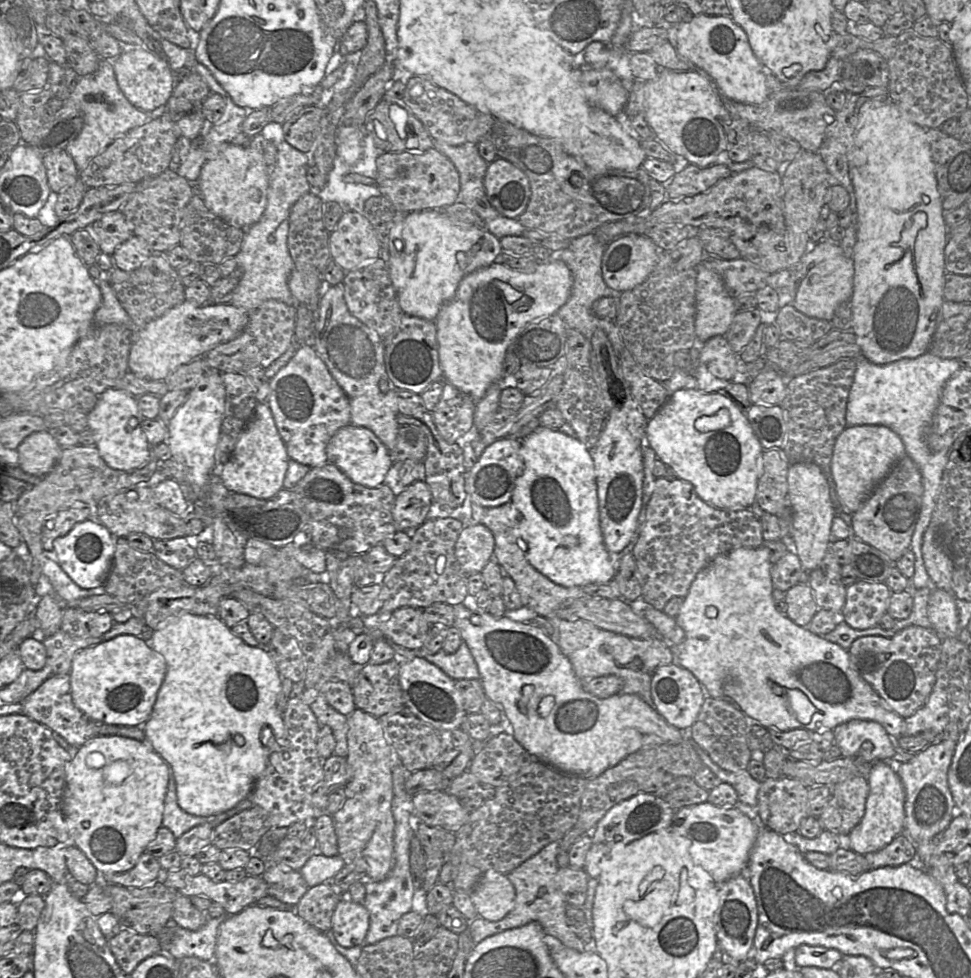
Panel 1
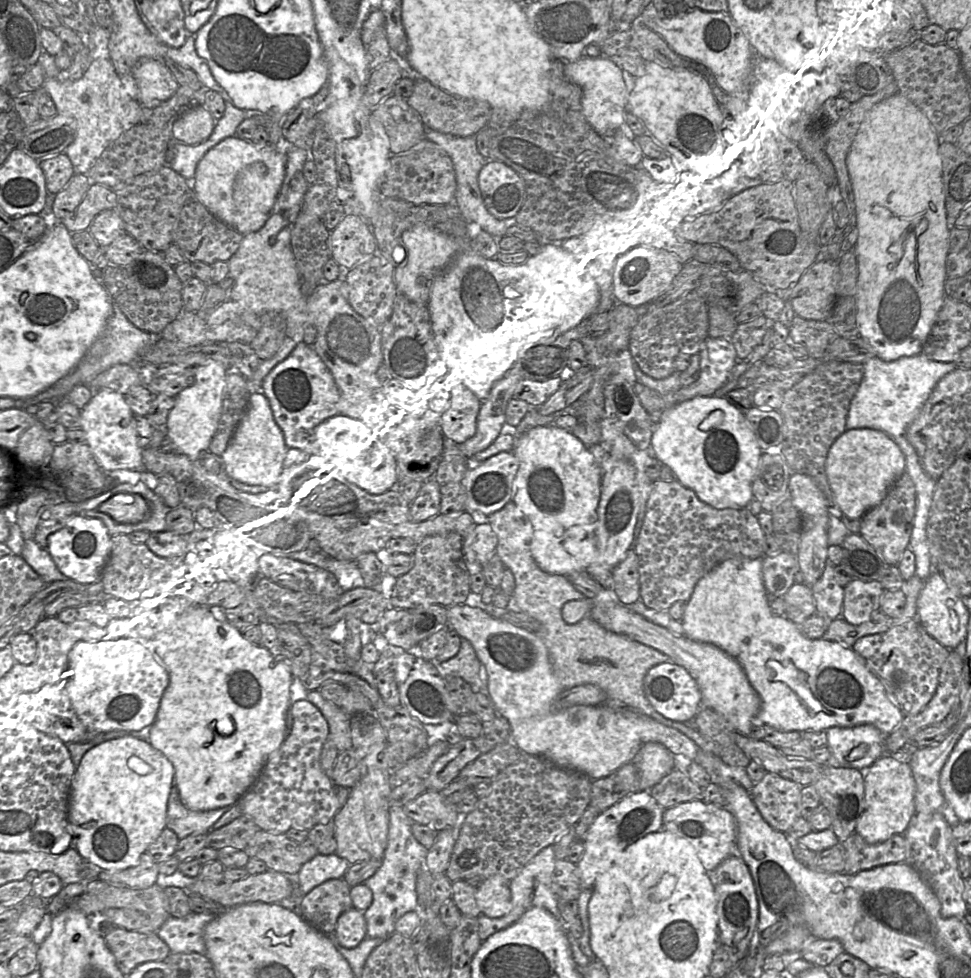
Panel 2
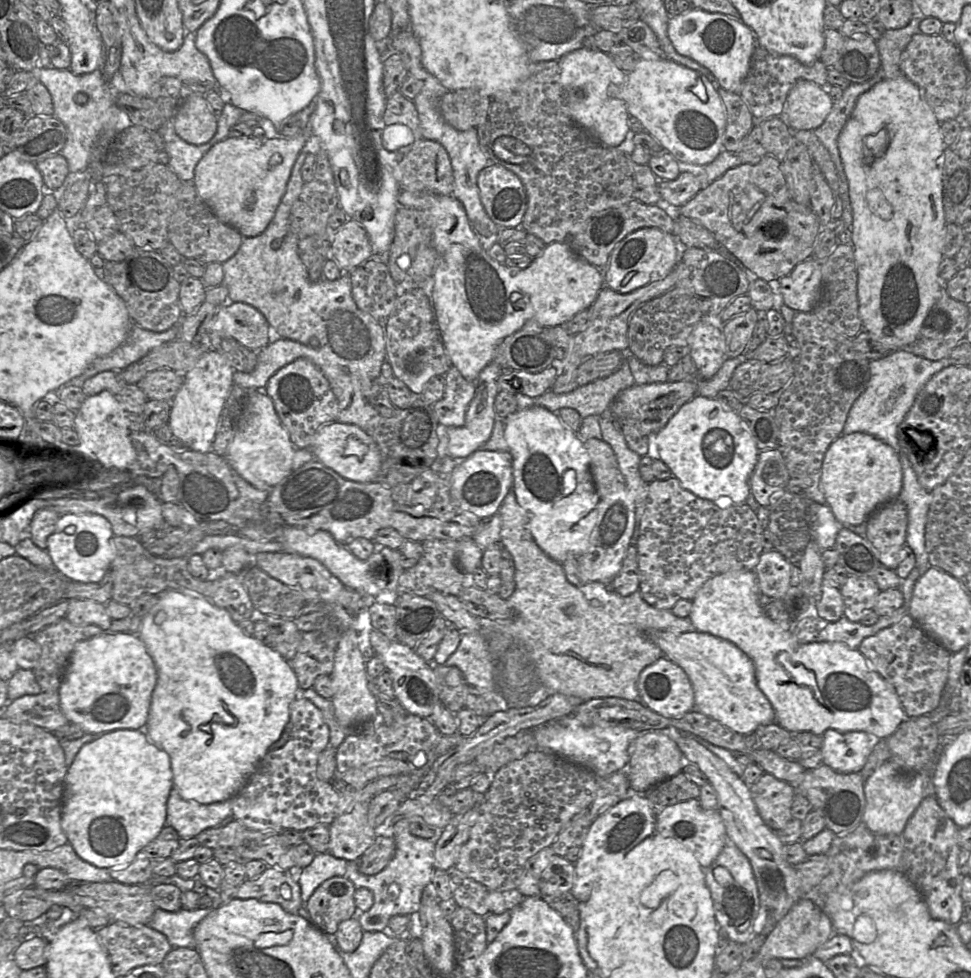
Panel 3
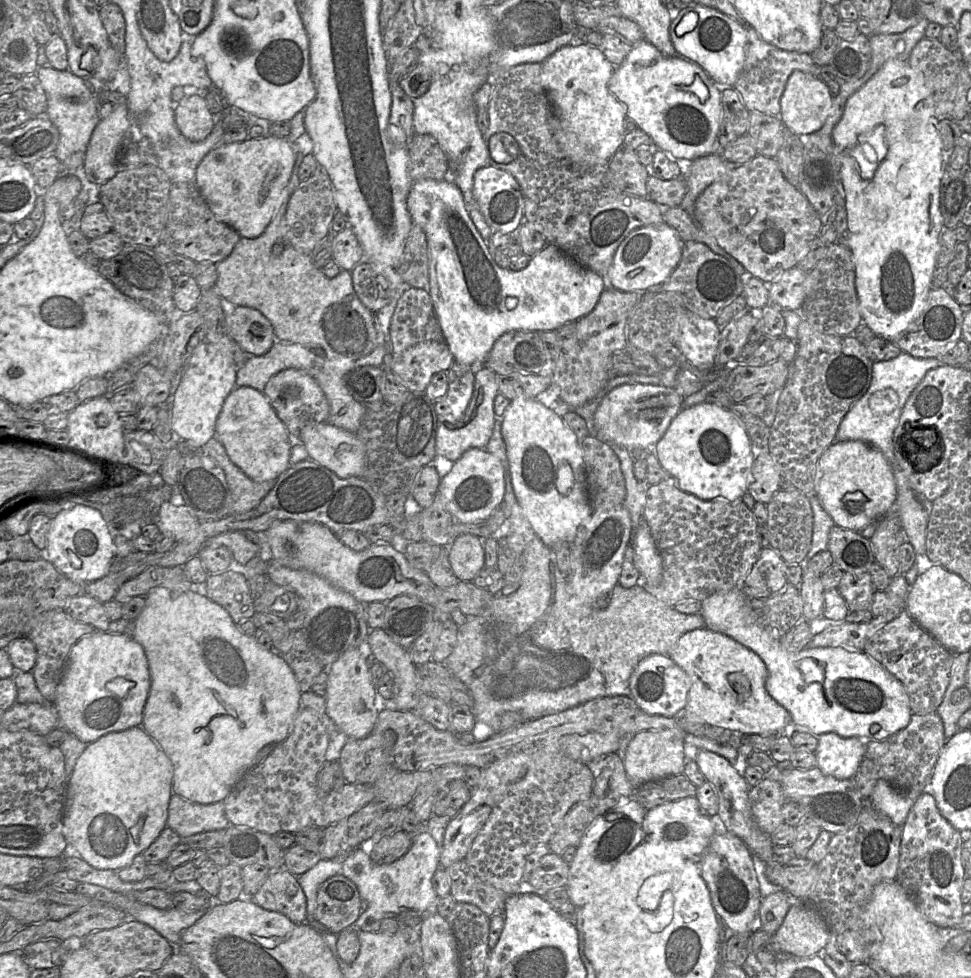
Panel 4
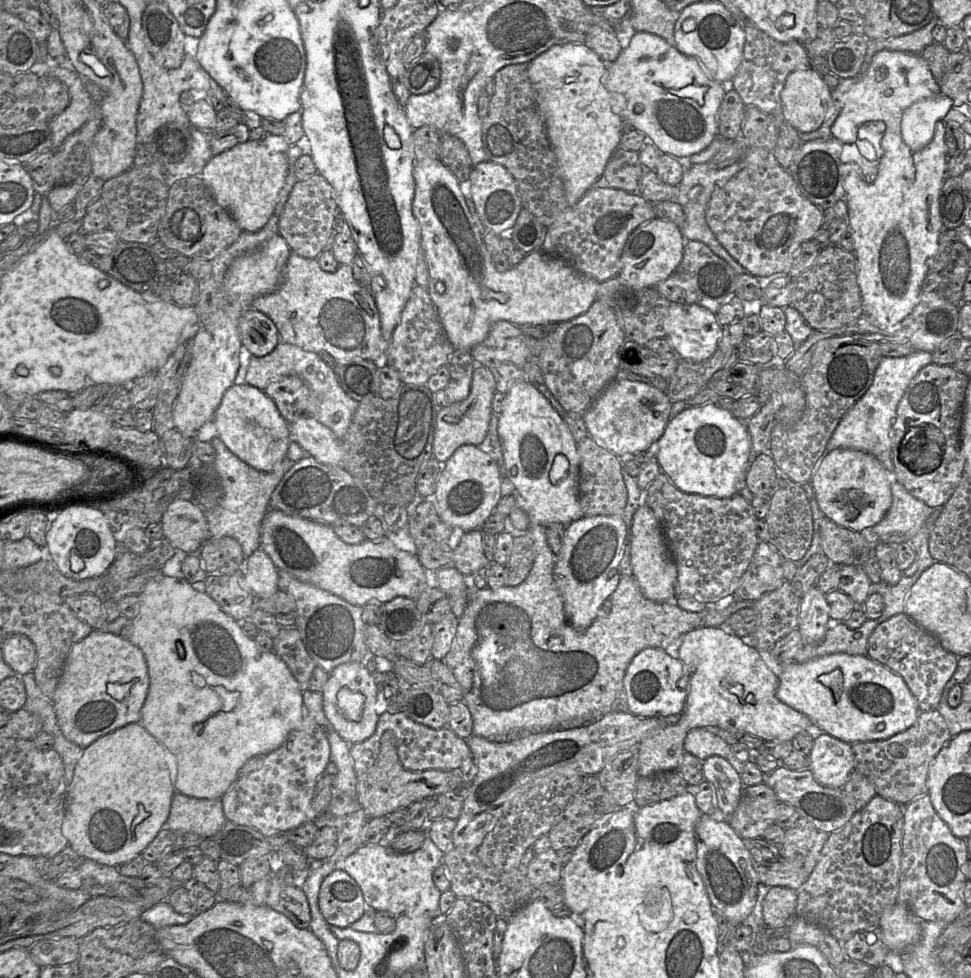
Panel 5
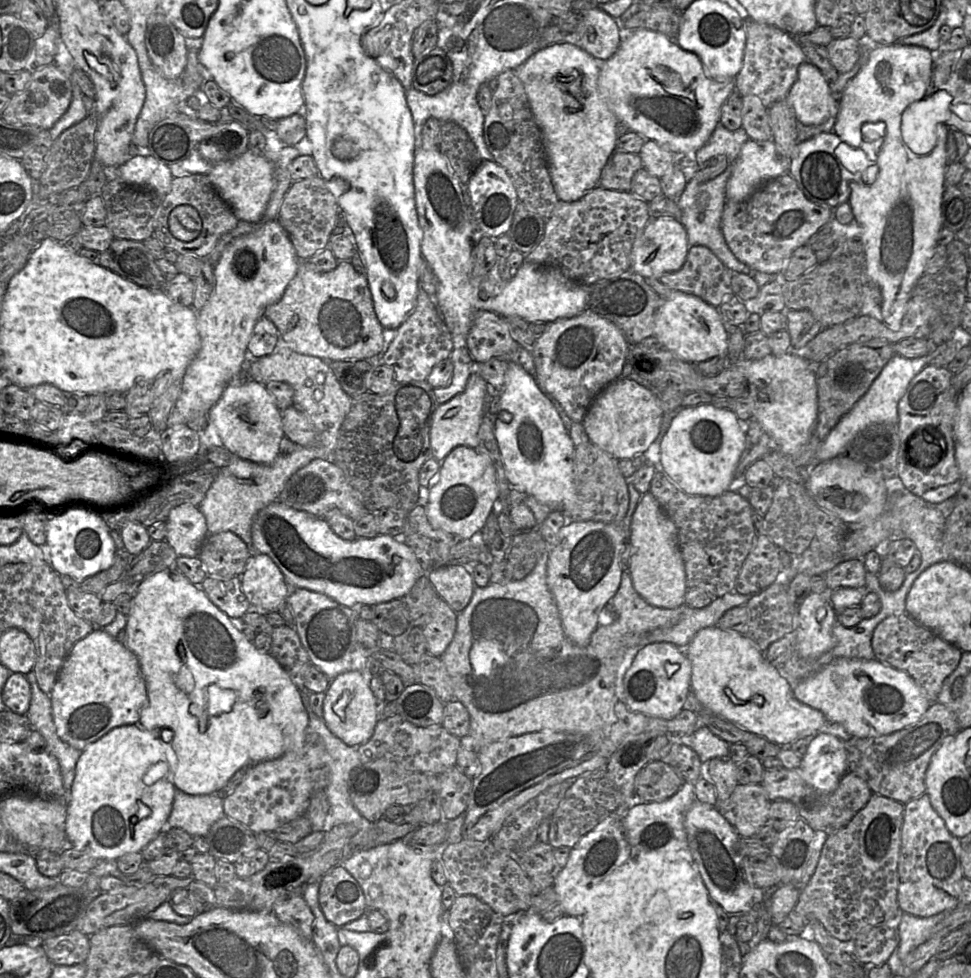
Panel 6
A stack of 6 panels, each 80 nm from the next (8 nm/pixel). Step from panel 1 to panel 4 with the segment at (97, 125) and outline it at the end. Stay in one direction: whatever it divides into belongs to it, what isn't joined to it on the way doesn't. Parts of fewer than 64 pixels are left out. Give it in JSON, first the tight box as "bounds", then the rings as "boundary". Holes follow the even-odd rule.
{"bounds":[35,66,112,170],"boundary":[[[50,66],[38,67],[35,75],[45,90],[48,110],[46,117],[56,126],[60,140],[54,155],[60,160],[65,170],[84,168],[86,150],[92,133],[102,118],[110,114],[112,103],[99,103],[86,79],[70,72],[56,70]],[[73,97],[78,98],[78,103],[73,103]]]}

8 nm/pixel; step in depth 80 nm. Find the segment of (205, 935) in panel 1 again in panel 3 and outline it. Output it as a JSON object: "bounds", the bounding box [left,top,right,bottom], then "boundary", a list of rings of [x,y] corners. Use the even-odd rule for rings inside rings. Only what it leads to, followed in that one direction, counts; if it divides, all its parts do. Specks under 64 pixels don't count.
{"bounds":[147,908,213,949],"boundary":[[[157,908],[147,925],[164,934],[172,948],[193,949],[195,946],[193,929],[211,910],[213,909],[199,908],[193,911],[180,909],[168,912]]]}

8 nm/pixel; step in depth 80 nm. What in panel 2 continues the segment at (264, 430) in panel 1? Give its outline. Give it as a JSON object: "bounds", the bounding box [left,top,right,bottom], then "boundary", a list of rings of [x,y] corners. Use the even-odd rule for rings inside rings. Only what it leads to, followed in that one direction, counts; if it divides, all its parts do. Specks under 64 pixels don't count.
{"bounds":[222,390,289,493],"boundary":[[[253,390],[248,407],[234,435],[222,455],[226,473],[240,491],[264,493],[275,487],[284,470],[289,451],[285,436],[276,423],[267,397],[261,390]]]}

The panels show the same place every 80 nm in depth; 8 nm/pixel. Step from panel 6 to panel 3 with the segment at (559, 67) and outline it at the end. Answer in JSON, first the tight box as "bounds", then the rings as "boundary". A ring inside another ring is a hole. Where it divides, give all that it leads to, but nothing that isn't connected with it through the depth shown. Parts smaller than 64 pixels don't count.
{"bounds":[558,47,629,147],"boundary":[[[580,47],[558,59],[560,84],[566,92],[566,113],[593,139],[608,147],[618,147],[629,131],[629,113],[621,99],[621,88],[627,73],[621,70],[608,53]]]}

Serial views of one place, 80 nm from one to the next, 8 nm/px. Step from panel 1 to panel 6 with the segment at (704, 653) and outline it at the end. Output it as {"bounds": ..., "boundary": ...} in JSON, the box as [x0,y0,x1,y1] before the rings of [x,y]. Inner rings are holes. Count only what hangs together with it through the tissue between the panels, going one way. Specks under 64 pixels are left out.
{"bounds":[793,658,932,737],"boundary":[[[838,658],[814,675],[793,685],[793,694],[801,703],[820,711],[830,725],[841,728],[848,736],[878,737],[917,723],[932,703],[915,681],[905,672],[877,660]]]}

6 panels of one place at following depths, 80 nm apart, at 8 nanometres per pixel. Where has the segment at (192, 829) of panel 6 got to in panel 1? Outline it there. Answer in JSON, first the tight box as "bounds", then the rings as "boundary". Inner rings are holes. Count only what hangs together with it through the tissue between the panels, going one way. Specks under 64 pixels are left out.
{"bounds":[162,762,213,839],"boundary":[[[168,762],[165,763],[168,766],[168,787],[164,800],[162,826],[171,830],[177,839],[194,826],[204,823],[213,824],[213,819],[209,819],[209,816],[195,816],[180,808],[177,802],[176,783],[173,770]]]}

